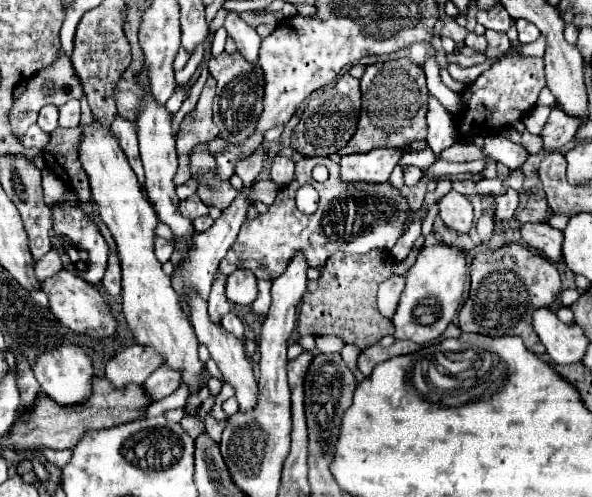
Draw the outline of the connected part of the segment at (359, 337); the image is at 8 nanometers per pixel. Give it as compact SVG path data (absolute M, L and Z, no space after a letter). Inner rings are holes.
M369 251L361 257L335 253L323 271L323 277L309 281L299 307L299 335L337 335L345 343L367 349L381 337L393 335L389 319L377 311L377 287L391 277L393 261L383 251Z

